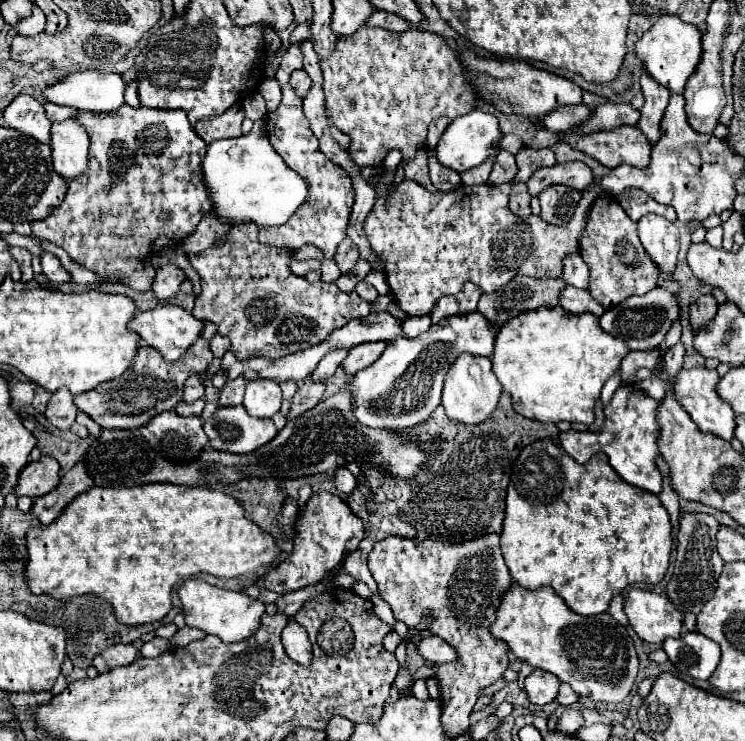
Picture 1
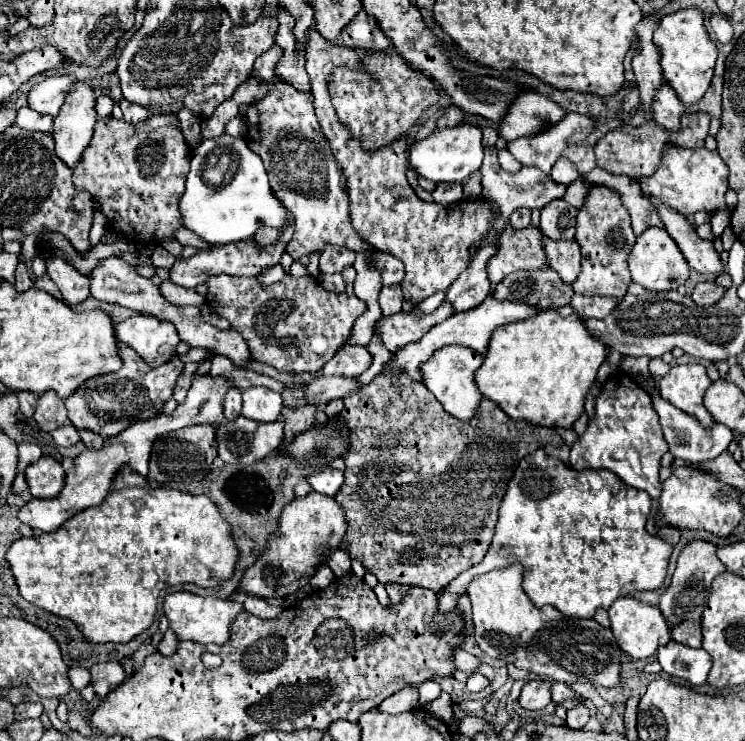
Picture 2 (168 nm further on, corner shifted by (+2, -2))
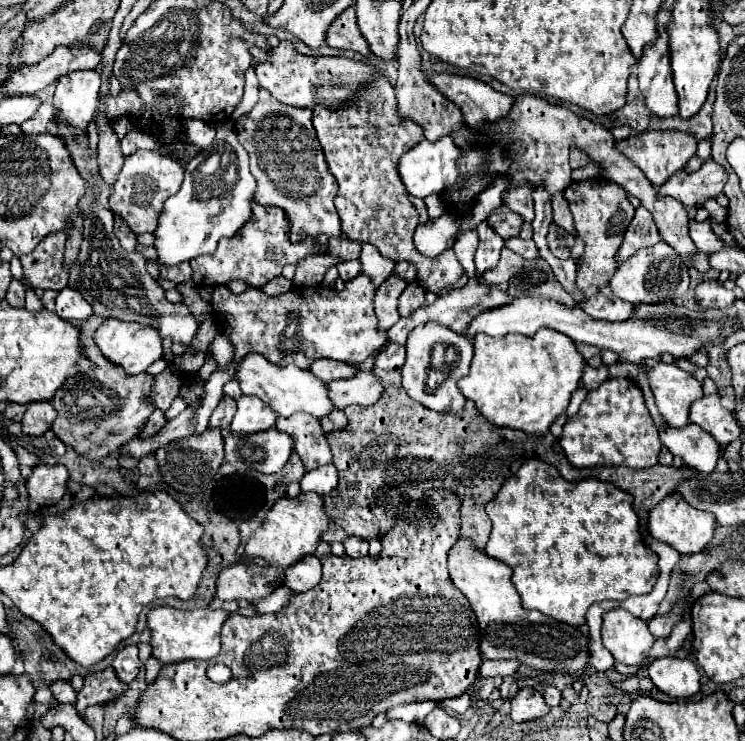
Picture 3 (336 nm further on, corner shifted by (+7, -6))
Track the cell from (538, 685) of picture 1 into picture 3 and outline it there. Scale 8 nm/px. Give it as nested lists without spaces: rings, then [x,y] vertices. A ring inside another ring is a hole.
[[[521,688],[511,699],[510,716],[513,722],[527,722],[541,718],[549,712],[549,706],[543,700],[543,694],[533,688]]]

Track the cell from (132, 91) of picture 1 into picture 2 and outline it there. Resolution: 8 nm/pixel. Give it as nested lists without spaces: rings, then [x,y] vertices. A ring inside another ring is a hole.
[[[120,100],[120,108],[122,108],[122,114],[124,114],[124,120],[130,122],[130,124],[144,122],[146,118],[152,116],[152,110],[140,108],[140,106],[136,106],[136,104],[130,104],[128,100]]]

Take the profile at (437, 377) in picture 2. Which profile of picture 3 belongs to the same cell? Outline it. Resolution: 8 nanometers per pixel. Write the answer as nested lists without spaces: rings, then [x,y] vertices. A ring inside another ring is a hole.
[[[435,322],[417,326],[407,338],[407,360],[401,368],[403,388],[405,392],[435,412],[459,412],[465,406],[465,396],[459,392],[457,382],[469,372],[469,364],[473,358],[473,344],[455,334],[449,328],[443,328]]]

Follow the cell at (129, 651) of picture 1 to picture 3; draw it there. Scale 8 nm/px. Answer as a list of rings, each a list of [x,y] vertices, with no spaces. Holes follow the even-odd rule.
[[[109,666],[101,672],[89,672],[85,676],[83,690],[77,694],[77,712],[83,714],[91,704],[105,704],[111,698],[119,698],[127,690],[115,676],[115,670]]]

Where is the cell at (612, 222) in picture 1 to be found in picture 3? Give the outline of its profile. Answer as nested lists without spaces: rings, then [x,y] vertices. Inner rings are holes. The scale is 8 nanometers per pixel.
[[[593,178],[583,182],[571,182],[565,188],[565,198],[569,200],[569,208],[573,214],[575,238],[585,242],[585,252],[581,262],[577,264],[577,280],[575,286],[583,292],[585,298],[599,294],[601,286],[607,286],[611,276],[617,270],[617,252],[623,242],[623,234],[633,220],[635,208],[627,200],[625,190],[605,178]]]

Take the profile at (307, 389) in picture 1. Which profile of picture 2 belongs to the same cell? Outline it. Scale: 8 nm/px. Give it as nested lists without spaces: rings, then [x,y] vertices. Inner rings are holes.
[[[322,376],[312,380],[306,386],[308,400],[312,404],[326,404],[334,398],[344,398],[350,392],[358,392],[362,386],[356,378],[344,378],[344,376]]]

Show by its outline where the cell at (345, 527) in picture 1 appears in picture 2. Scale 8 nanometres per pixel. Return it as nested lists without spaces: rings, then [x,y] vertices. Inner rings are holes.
[[[310,492],[304,498],[294,498],[284,506],[278,518],[278,530],[268,538],[266,550],[258,560],[244,570],[240,590],[256,598],[286,598],[308,584],[318,564],[324,562],[330,548],[338,548],[346,534],[344,510],[334,498]]]

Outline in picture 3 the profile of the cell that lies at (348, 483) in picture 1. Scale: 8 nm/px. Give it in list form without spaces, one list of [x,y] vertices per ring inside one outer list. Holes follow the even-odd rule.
[[[333,464],[309,470],[301,478],[301,490],[303,492],[317,492],[321,496],[333,492],[337,488],[337,470]]]

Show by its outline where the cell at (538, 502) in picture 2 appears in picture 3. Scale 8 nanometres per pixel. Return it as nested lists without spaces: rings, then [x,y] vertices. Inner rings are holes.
[[[529,458],[507,478],[495,500],[487,504],[487,514],[493,530],[485,552],[513,568],[513,584],[523,600],[523,608],[539,610],[559,622],[581,626],[591,604],[601,600],[623,602],[633,594],[649,594],[659,578],[659,556],[639,534],[639,518],[631,510],[631,494],[623,494],[611,482],[601,482],[595,477],[569,482],[561,478],[555,466]]]

